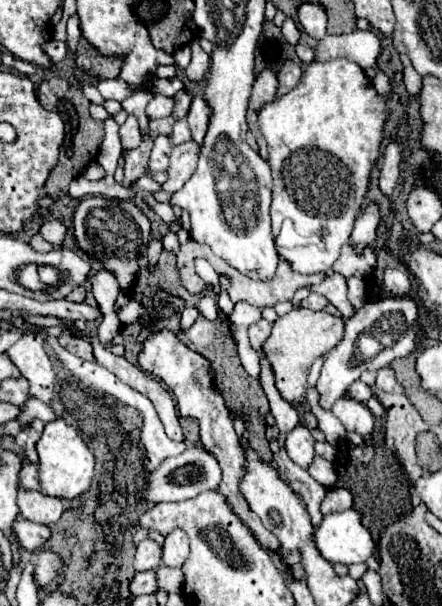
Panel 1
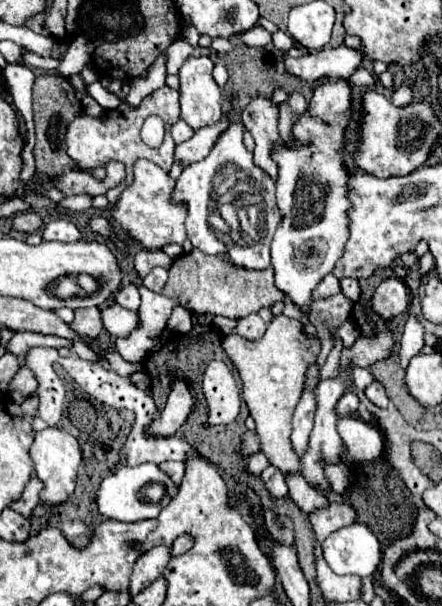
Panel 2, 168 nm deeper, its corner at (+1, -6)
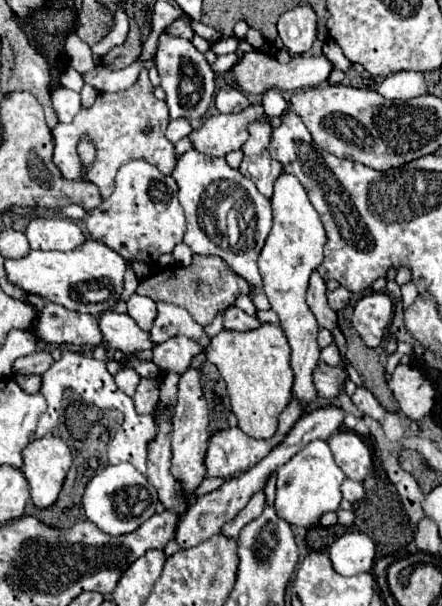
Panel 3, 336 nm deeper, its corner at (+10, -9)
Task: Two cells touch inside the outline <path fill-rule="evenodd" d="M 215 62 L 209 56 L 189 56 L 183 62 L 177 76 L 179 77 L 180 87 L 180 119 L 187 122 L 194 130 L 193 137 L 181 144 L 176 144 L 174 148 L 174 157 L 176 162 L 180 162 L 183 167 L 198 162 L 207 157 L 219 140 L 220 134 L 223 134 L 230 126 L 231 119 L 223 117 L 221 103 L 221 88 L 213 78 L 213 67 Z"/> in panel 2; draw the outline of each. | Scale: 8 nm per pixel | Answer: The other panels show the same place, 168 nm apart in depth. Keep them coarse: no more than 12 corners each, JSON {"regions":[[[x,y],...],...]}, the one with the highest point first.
{"regions":[[[189,56],[177,73],[180,119],[194,131],[223,117],[209,56]],[[221,117],[176,144],[175,161],[187,167],[203,160],[230,126]]]}

